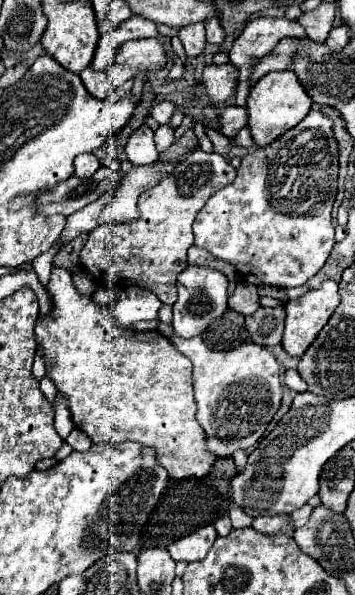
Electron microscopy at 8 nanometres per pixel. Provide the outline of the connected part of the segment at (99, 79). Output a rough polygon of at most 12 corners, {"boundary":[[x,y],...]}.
{"boundary":[[85,68],[81,76],[87,92],[107,100],[113,86],[105,72]]}

